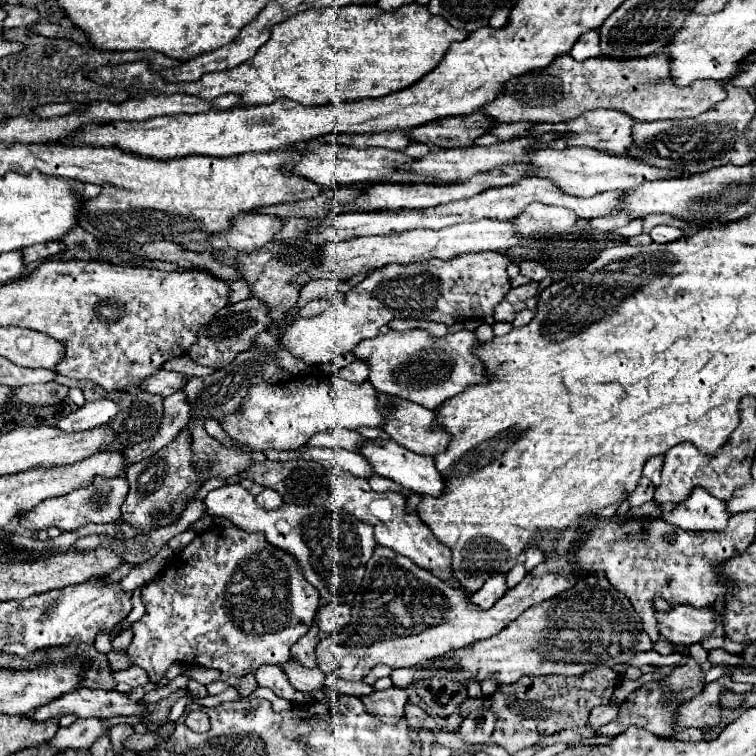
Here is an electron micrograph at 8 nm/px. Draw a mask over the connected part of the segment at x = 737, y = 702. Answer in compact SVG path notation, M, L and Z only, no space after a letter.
M722 689L720 699L718 699L718 705L720 705L722 709L736 709L736 707L740 707L744 701L746 701L746 695L734 693L734 691L730 691L730 689Z

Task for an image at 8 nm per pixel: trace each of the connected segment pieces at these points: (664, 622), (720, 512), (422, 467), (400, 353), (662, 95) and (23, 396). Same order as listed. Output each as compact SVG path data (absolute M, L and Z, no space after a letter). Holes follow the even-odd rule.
M676 605L668 613L656 611L658 631L666 641L674 645L692 645L710 637L716 627L716 613L710 607L690 607Z
M696 487L692 495L688 495L688 501L682 501L670 513L662 513L660 519L684 531L722 531L728 525L730 513L724 501Z
M366 439L360 443L358 447L360 455L364 455L366 461L370 461L372 469L376 471L376 475L392 479L396 483L400 483L404 489L416 491L416 493L424 493L424 495L440 495L444 489L444 481L434 465L432 457L424 457L424 455L416 455L408 449L404 449L402 445L396 445L392 439Z
M424 329L408 331L388 331L374 339L364 339L354 349L354 357L370 365L368 381L376 391L388 393L390 397L400 397L424 405L426 409L438 409L444 401L462 393L472 383L482 383L486 379L484 365L474 355L478 339L472 331L448 333L440 339L430 337Z
M568 53L558 55L552 65L544 69L528 71L516 79L506 81L494 101L484 105L480 111L492 121L500 123L558 123L582 115L584 109L616 109L624 111L634 121L658 121L658 119L684 119L696 117L712 109L726 97L724 83L718 81L696 81L688 87L678 87L668 77L670 59L664 53L652 57L636 57L628 61L616 61L608 57L592 57L576 61ZM658 81L658 83L654 83ZM534 105L560 105L560 109L546 109ZM574 107L574 109L570 109Z
M58 383L44 385L22 385L10 395L10 403L26 403L26 405L56 405L62 403L68 395L68 387Z

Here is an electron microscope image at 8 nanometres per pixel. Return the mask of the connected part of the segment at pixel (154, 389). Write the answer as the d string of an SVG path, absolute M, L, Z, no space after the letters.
M160 369L158 373L152 373L152 377L148 377L148 381L144 381L144 385L138 385L138 387L146 393L156 393L156 395L168 397L168 395L176 393L178 389L182 389L184 383L186 383L186 375Z

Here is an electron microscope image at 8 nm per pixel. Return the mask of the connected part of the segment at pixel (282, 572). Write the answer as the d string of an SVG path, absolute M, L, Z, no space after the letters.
M216 527L216 529L208 529L208 531L198 533L182 551L178 551L172 557L172 561L160 573L158 581L154 579L152 583L144 585L142 601L146 607L146 615L142 615L140 621L132 623L134 637L132 637L132 643L128 647L128 659L132 661L132 665L142 667L148 673L152 683L158 683L166 675L168 667L174 663L188 663L188 665L200 665L206 669L218 669L222 675L236 675L236 677L244 677L248 673L254 673L260 665L282 665L282 663L290 661L290 647L300 637L304 637L308 633L308 629L312 627L316 609L320 607L318 591L302 577L296 561L288 553L270 545L262 533L244 533L242 529L236 529L236 527Z

